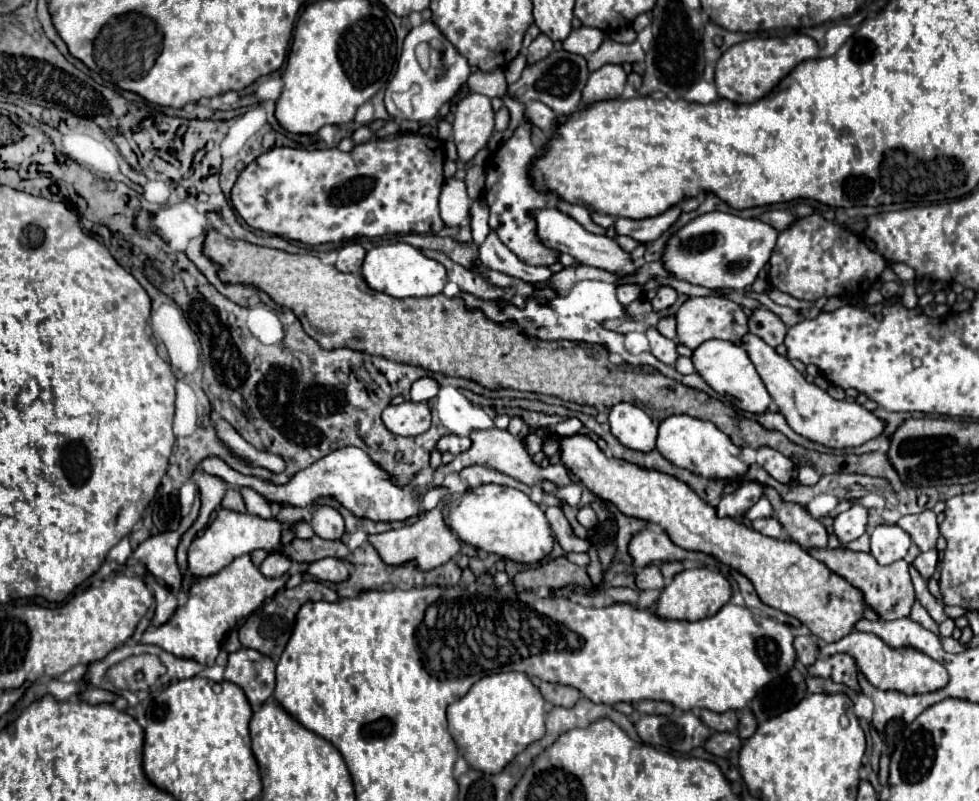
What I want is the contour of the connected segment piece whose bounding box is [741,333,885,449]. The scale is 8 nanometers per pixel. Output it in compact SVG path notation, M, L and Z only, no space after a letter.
M747 333L743 337L741 347L745 347L745 351L749 353L757 373L765 381L769 395L773 397L775 405L779 407L779 413L787 419L789 427L795 433L807 437L809 441L815 441L815 443L821 443L821 445L833 447L833 449L859 447L883 433L885 423L881 419L877 419L871 411L867 411L865 407L861 407L857 403L835 401L827 391L819 389L815 383L807 383L805 377L789 363L789 359L777 355L775 349L769 347L763 339L755 337L753 333Z

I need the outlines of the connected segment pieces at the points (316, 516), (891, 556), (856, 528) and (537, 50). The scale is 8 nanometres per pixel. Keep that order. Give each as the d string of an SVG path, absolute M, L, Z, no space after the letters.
M315 507L311 527L321 539L327 539L327 541L339 541L345 533L343 517L331 507Z
M879 525L871 533L871 553L879 565L891 565L909 551L911 537L899 525Z
M853 503L851 509L835 517L835 535L843 545L861 537L865 529L867 529L867 507L863 507L861 503Z
M541 33L527 49L527 65L533 65L533 63L545 59L551 51L553 51L553 41Z

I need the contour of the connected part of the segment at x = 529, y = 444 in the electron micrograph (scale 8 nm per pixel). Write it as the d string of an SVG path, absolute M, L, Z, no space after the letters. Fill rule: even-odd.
M537 429L537 431L531 431L531 433L525 437L525 447L527 447L527 451L529 451L531 455L539 453L545 439L547 439L547 435L543 435L539 429Z

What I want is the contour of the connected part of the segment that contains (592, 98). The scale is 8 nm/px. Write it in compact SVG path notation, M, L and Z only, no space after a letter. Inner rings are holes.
M603 65L601 69L593 71L583 89L585 107L607 99L619 99L623 93L625 81L627 81L627 75L621 65Z

